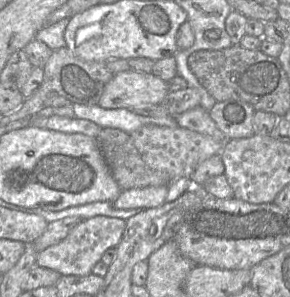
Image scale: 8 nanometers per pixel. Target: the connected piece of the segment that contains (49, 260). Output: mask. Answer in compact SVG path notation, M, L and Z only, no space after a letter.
M93 216L81 220L59 243L39 252L36 265L55 270L62 276L86 276L92 273L96 263L101 261L103 254L120 243L126 221L108 216Z

